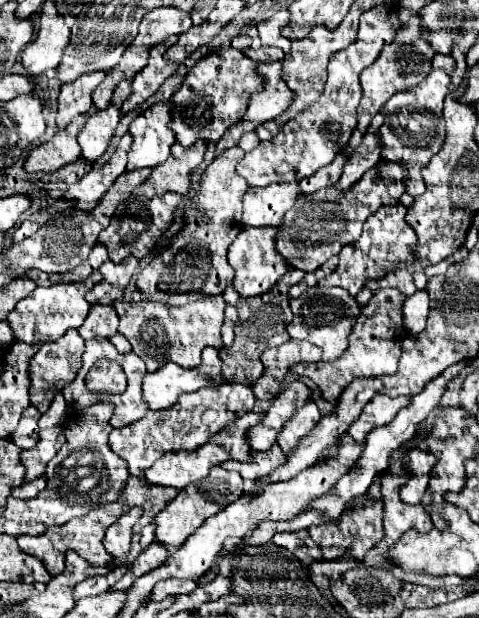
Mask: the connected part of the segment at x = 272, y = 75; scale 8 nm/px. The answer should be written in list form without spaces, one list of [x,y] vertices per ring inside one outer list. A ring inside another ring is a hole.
[[[263,62],[259,64],[259,74],[265,78],[265,88],[259,94],[249,98],[249,108],[245,120],[263,124],[267,120],[279,118],[289,106],[295,94],[287,84],[283,84],[283,64],[281,62]]]

